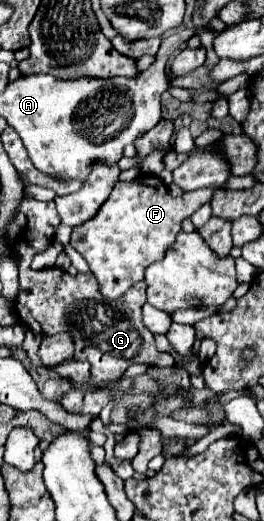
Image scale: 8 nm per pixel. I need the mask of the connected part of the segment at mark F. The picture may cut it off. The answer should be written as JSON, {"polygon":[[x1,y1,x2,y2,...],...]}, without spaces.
{"polygon":[[141,174,133,182,117,182,99,212,85,224,73,228,71,246,87,260,101,294,117,300,117,296,123,296,135,282,143,280,149,264,165,258,165,252,181,230,181,222,207,204,215,190,217,188,199,188,173,198,163,180,153,174]]}

